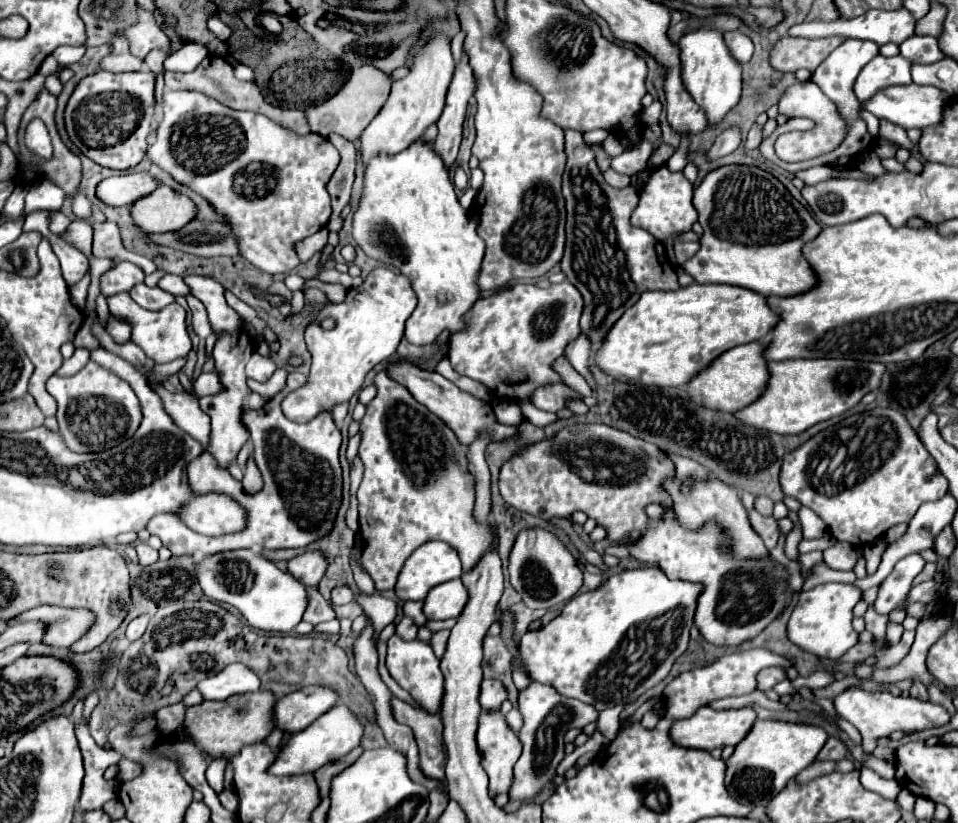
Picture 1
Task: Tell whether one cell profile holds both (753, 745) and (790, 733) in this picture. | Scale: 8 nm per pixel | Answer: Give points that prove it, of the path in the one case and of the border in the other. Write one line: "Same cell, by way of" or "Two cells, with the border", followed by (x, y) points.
Same cell, by way of (772, 744)

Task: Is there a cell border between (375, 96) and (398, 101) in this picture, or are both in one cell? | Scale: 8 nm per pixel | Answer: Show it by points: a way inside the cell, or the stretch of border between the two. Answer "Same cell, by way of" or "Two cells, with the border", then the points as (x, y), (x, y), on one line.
Two cells, with the border (359, 139), (365, 128), (369, 126), (383, 109), (385, 102), (389, 99), (395, 80)

